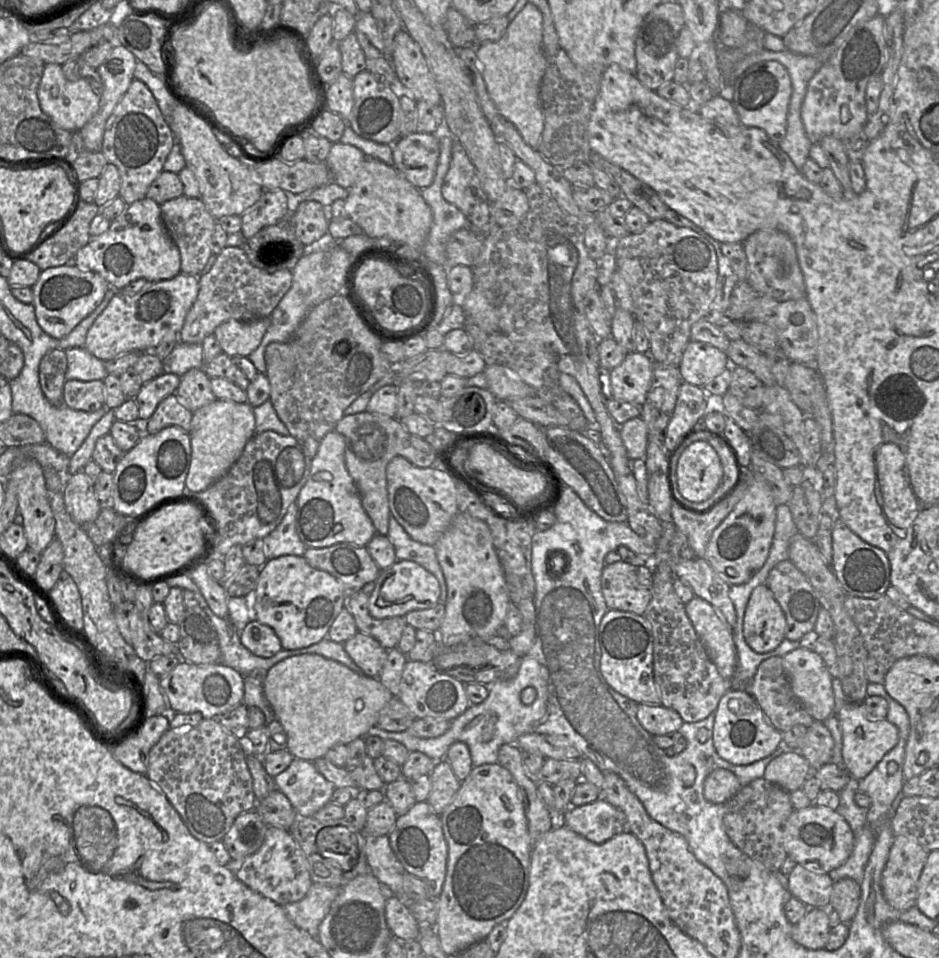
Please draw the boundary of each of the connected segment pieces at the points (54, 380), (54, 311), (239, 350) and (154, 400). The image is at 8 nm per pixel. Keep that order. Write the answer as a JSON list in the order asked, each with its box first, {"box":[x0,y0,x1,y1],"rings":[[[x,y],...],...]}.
[{"box":[39,349,67,406],"rings":[[[54,349],[45,354],[39,365],[39,383],[44,397],[53,406],[63,404],[67,357],[65,350]]]},{"box":[32,264,110,339],"rings":[[[67,264],[42,270],[37,282],[32,286],[36,320],[51,337],[61,339],[103,301],[110,285],[99,274],[84,270],[74,264]]]},{"box":[213,317,270,357],"rings":[[[270,317],[253,321],[228,320],[213,332],[222,352],[229,357],[248,357],[261,344]]]},{"box":[126,373,180,419],"rings":[[[162,373],[158,377],[143,383],[138,394],[134,398],[126,398],[126,400],[132,399],[135,401],[139,411],[139,419],[149,419],[156,410],[159,403],[170,395],[175,395],[175,392],[180,384],[180,376],[170,373]]]}]

